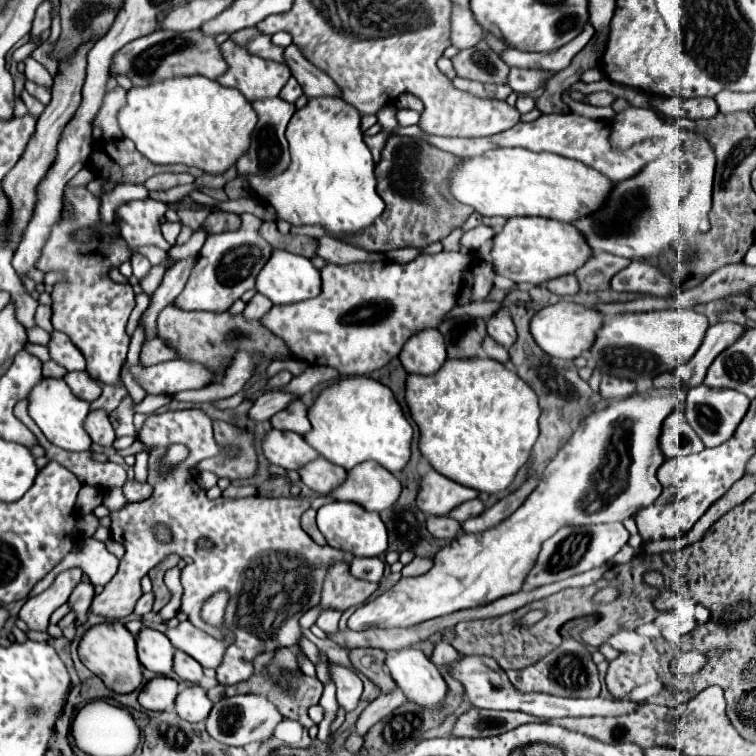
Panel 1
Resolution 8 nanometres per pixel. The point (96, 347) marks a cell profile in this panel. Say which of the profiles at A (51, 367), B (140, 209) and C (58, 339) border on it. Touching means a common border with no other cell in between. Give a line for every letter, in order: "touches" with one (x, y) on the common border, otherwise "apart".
A: apart
B: touches (124, 240)
C: touches (74, 344)

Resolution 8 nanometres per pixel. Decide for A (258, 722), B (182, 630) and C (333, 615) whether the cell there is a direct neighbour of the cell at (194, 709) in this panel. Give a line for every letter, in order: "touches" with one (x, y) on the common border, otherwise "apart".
A: touches (209, 712)
B: apart
C: apart

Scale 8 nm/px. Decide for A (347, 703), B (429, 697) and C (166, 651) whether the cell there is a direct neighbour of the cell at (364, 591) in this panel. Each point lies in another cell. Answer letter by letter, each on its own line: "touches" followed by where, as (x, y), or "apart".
A: apart
B: apart
C: apart

